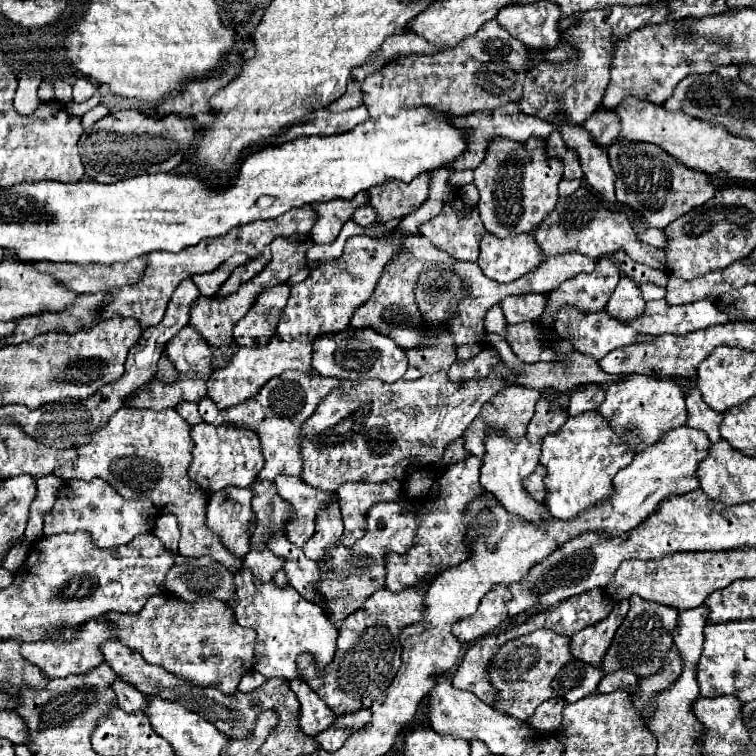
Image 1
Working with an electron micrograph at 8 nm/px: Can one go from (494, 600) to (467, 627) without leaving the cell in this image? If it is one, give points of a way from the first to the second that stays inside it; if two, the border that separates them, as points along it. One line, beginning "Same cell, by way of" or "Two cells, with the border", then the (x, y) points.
Same cell, by way of (487, 620)

